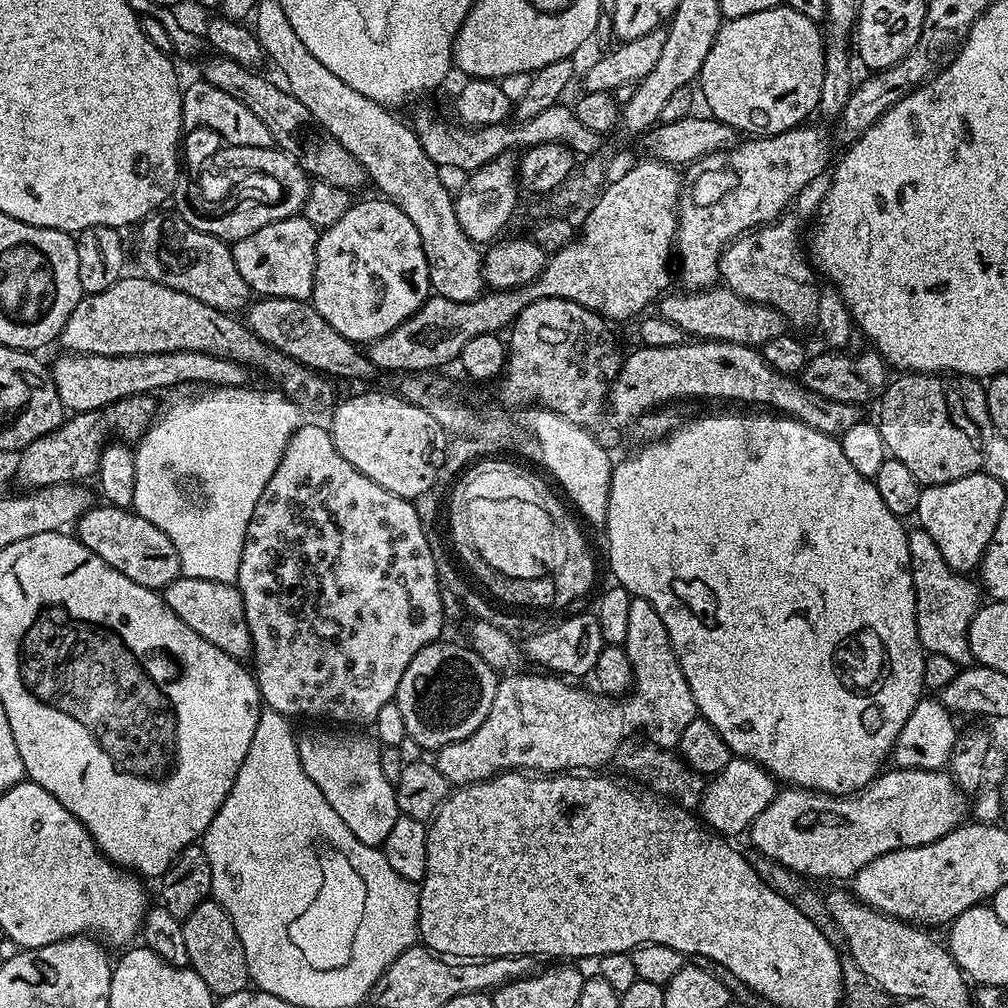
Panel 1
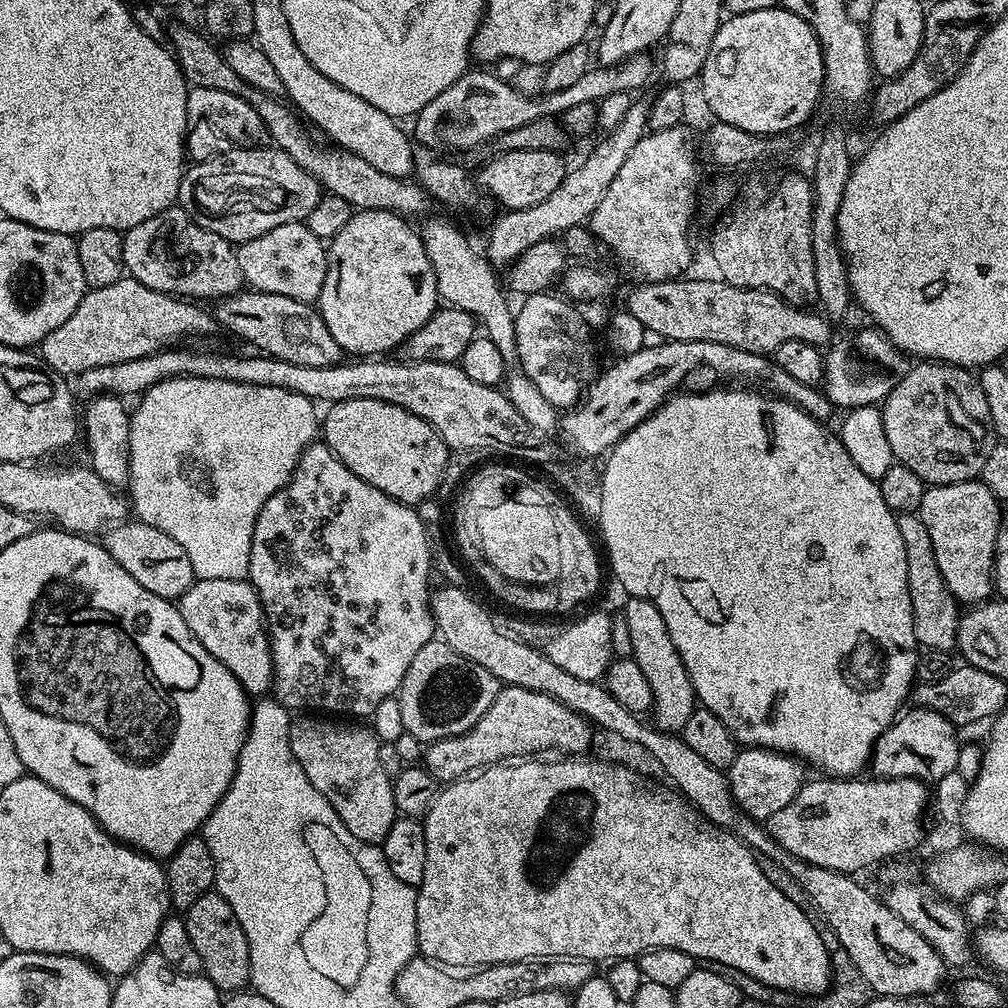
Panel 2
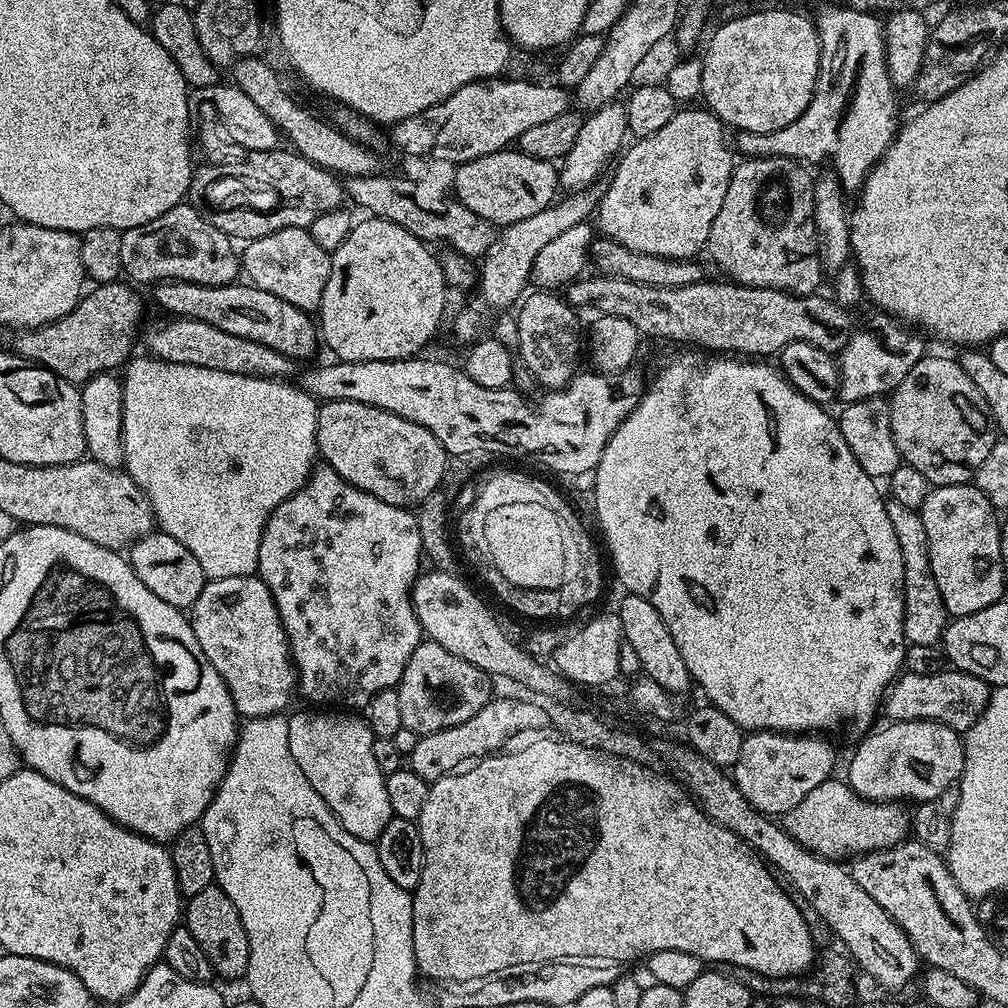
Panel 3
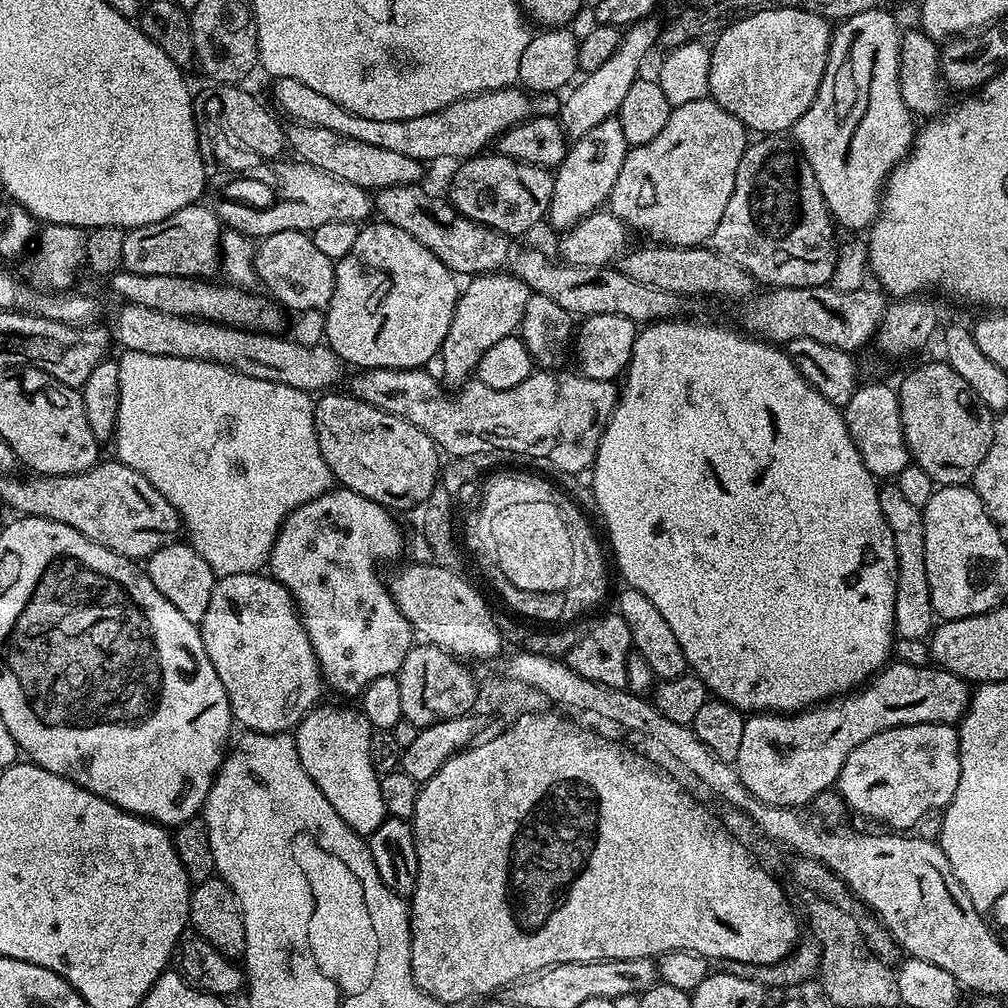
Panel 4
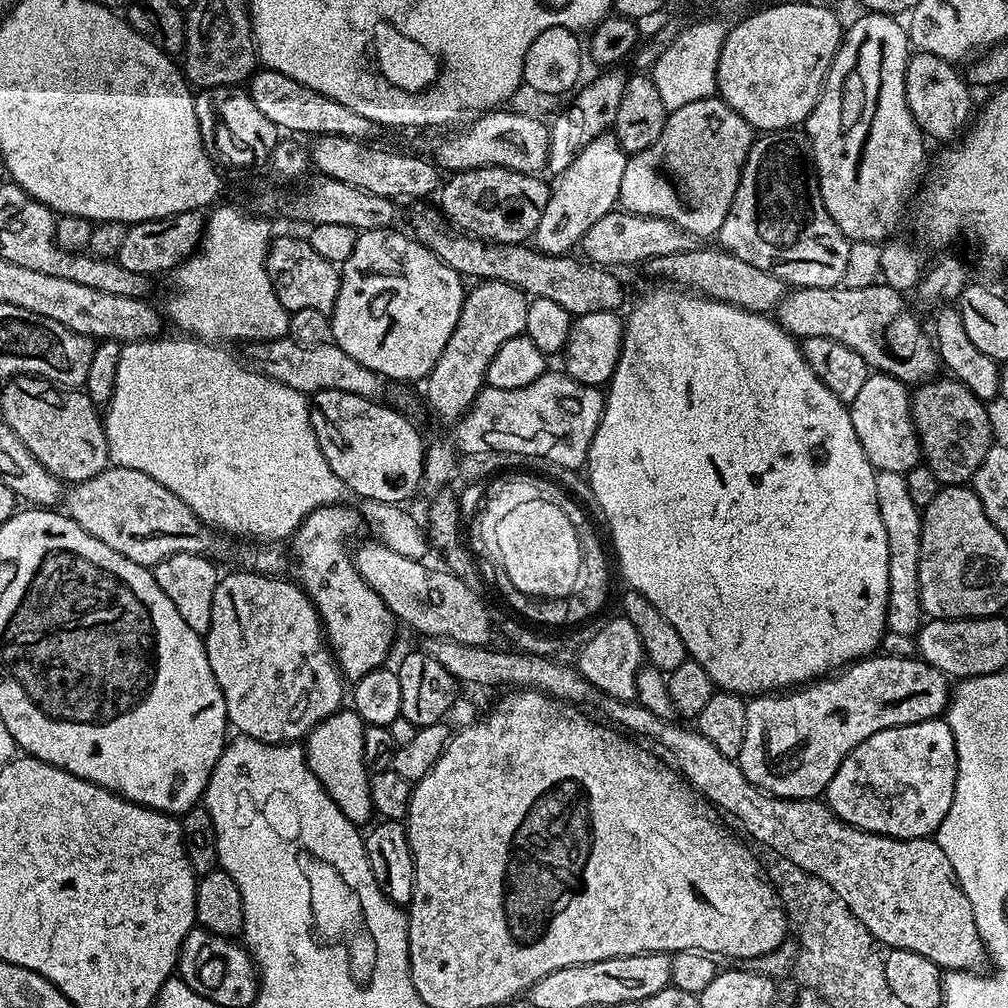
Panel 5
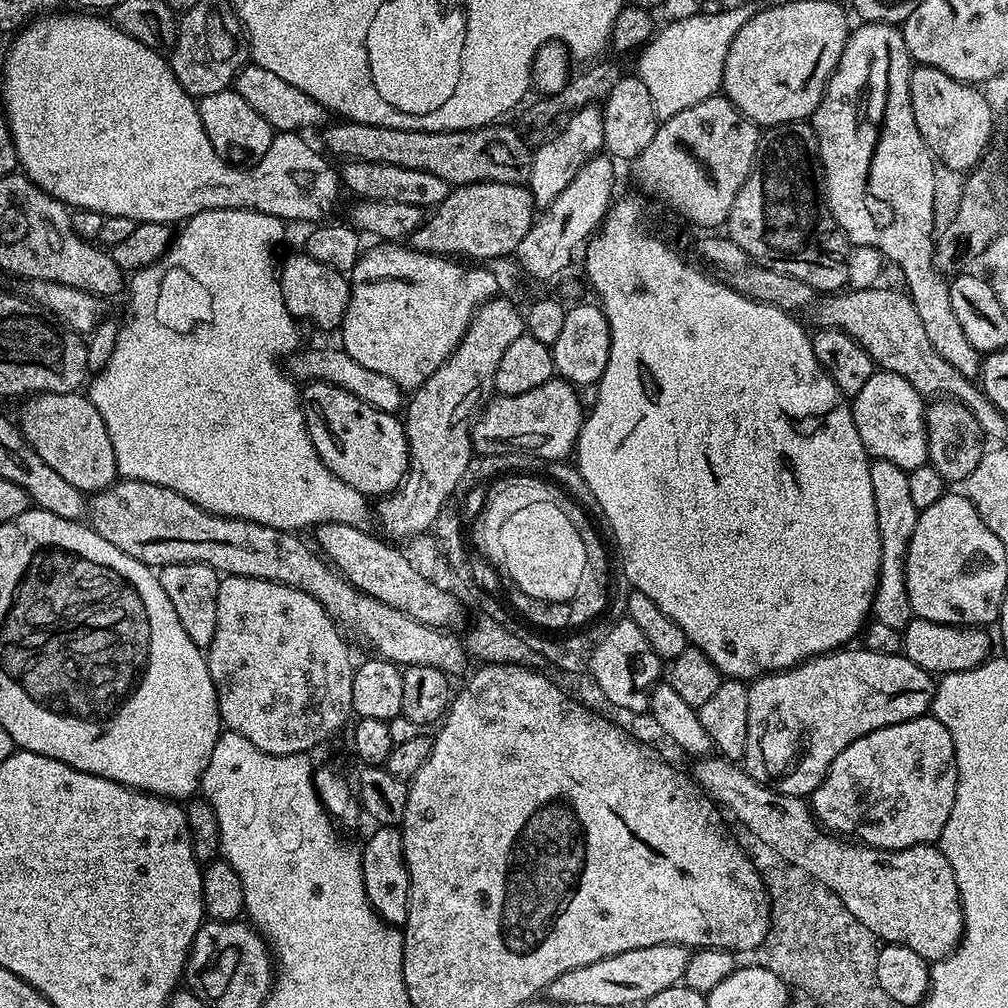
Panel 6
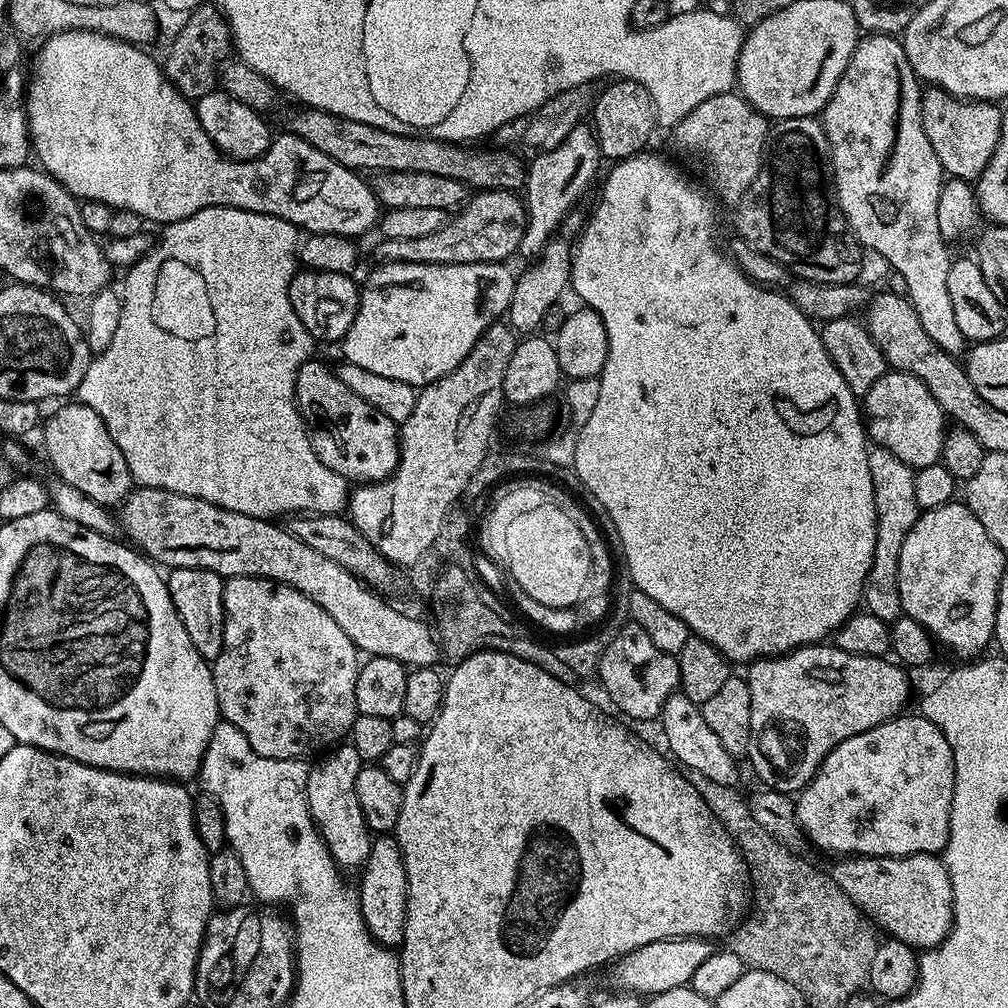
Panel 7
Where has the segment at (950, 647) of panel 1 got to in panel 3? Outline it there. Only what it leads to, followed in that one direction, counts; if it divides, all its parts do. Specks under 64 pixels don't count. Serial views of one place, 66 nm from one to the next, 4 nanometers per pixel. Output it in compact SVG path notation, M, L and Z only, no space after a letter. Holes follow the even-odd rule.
M889 499L887 501L890 514L890 526L894 526L894 535L898 537L898 547L902 549L902 578L904 579L904 638L908 644L918 646L939 645L944 635L944 627L948 625L949 615L942 602L942 594L938 594L938 586L934 583L934 574L930 570L930 546L926 542L926 526L922 526L922 518L917 509L902 506L902 502Z

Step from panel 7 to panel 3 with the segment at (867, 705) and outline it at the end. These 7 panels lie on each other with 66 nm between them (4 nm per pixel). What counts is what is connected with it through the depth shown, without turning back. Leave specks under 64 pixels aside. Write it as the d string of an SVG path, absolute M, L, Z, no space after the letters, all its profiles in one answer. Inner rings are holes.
M945 670L938 674L914 674L905 671L892 681L882 701L882 712L883 715L888 715L887 719L892 722L898 720L938 720L941 724L950 726L956 732L963 734L970 726L974 726L974 722L980 717L982 710L986 710L989 695L989 684L974 674L955 670ZM761 730L759 732L748 732L742 742L742 750L738 754L738 762L731 769L730 775L736 781L736 788L744 795L746 802L750 802L750 806L754 806L759 812L763 812L766 816L773 818L783 817L784 813L794 810L794 806L798 806L798 802L802 802L802 798L806 798L806 794L810 794L810 790L814 790L814 786L822 786L822 782L826 782L833 775L832 767L836 764L836 752L832 749L832 744L828 740L823 740L820 734L789 734L786 732L770 732Z

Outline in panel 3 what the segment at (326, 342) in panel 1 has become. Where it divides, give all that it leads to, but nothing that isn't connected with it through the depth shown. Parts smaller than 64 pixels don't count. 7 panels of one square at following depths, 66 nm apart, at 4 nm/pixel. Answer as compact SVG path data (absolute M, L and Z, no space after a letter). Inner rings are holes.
M161 280L152 290L157 306L169 317L185 316L210 322L210 326L218 326L218 330L226 330L226 334L238 334L238 338L262 342L262 346L270 346L270 350L278 350L278 354L291 356L297 362L303 362L316 352L318 328L313 317L253 284L237 282L226 286L202 286L185 280Z

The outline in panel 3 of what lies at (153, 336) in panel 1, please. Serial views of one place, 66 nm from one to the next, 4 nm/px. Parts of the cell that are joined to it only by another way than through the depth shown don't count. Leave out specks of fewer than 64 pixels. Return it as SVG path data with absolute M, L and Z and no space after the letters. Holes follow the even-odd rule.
M124 282L93 287L92 293L81 295L79 304L70 315L40 328L17 331L10 344L11 351L42 368L49 368L61 380L71 380L77 386L100 372L119 369L133 355L136 340L138 344L136 327L144 312L144 304L135 292L137 289L127 286L132 287Z

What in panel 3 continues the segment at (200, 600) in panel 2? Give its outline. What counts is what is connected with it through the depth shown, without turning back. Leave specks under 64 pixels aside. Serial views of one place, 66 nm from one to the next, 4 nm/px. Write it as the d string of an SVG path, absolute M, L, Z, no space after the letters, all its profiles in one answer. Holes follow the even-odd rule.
M259 575L208 580L202 594L198 594L192 603L190 623L194 638L198 638L198 646L202 646L202 654L206 654L210 666L214 666L214 670L218 670L226 682L230 698L241 717L275 716L285 711L284 707L292 700L292 692L294 696L298 688L296 666L292 662L292 652L288 649L278 606Z

